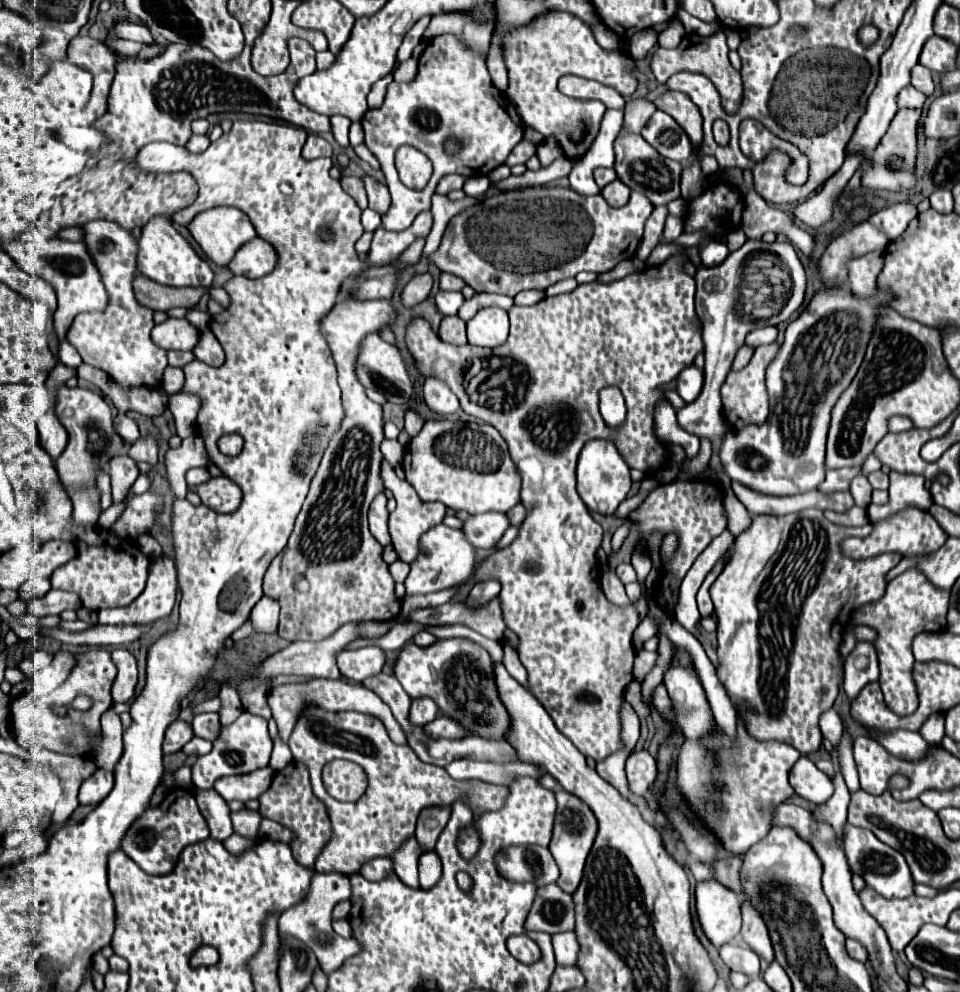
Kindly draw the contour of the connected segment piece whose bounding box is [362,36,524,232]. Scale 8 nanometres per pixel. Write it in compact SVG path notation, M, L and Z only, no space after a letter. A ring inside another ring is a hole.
M454 36L432 38L420 56L414 82L392 82L384 104L364 114L362 128L364 144L378 158L392 194L392 206L382 216L382 228L398 232L406 230L422 210L430 208L430 198L442 176L486 176L506 162L512 148L524 136L524 124L516 108L492 84L486 62ZM450 138L460 142L456 154L444 150L444 142ZM402 144L418 148L432 160L434 174L426 190L412 190L400 182L394 168L394 154Z

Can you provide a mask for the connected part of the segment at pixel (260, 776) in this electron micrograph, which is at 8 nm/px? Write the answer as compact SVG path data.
M262 768L250 774L242 774L242 776L230 776L230 778L220 778L218 782L214 782L214 790L226 800L240 800L240 802L248 802L258 798L262 792L268 790L270 782L272 782L274 770L272 768Z

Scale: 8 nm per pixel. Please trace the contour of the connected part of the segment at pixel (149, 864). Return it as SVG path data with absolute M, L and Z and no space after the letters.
M174 788L168 792L168 796L156 806L146 808L140 818L134 820L126 836L122 838L120 848L148 874L170 874L176 866L176 860L188 844L206 840L210 836L208 824L204 816L200 814L194 796L190 792L184 792L182 788Z

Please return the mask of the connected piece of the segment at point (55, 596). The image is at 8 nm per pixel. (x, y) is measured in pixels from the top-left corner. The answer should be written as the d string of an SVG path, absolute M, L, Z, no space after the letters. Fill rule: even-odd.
M50 590L46 596L28 602L28 612L36 618L44 618L46 614L62 614L64 610L78 610L80 598L70 592Z

